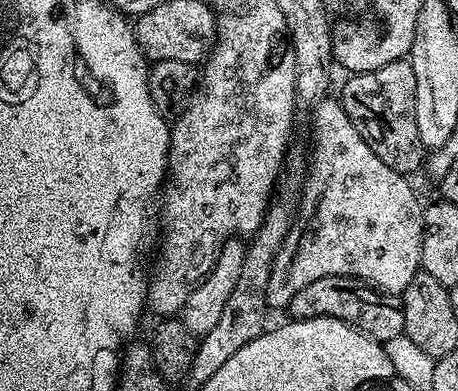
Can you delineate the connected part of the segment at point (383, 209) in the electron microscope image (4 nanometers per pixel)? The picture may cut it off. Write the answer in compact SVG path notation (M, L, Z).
M325 97L315 104L314 110L316 112L312 115L312 179L305 181L304 196L301 197L300 207L298 203L298 210L294 215L296 243L295 239L289 242L284 250L278 253L276 262L272 264L272 276L268 282L268 306L272 309L276 309L276 307L287 308L288 302L292 300L294 293L298 293L298 289L310 285L310 281L318 281L318 277L330 277L331 275L348 275L351 279L361 279L363 283L378 291L393 297L399 296L406 289L406 285L410 285L410 281L414 281L416 272L421 270L420 258L422 257L422 241L424 240L425 204L420 203L415 189L408 184L410 182L409 176L390 169L390 165L386 165L386 161L382 161L382 157L378 157L378 153L374 153L374 149L370 149L370 145L366 145L366 141L362 141L362 133L358 133L358 129L354 129L350 117L344 112L343 103L335 98Z

